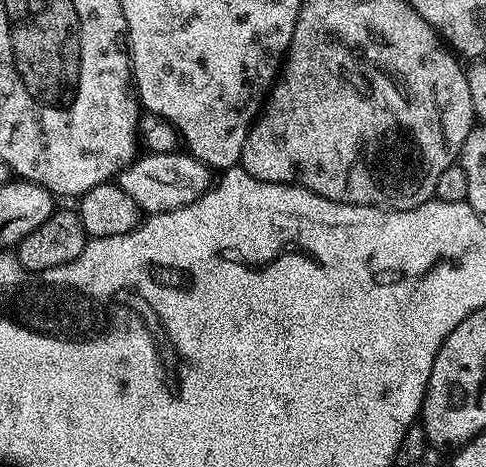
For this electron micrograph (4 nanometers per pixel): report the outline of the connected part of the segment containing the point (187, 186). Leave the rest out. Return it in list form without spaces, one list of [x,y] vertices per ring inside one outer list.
[[[148,153],[134,158],[133,162],[126,167],[119,176],[119,185],[131,201],[135,201],[138,212],[146,216],[158,215],[171,209],[179,209],[191,205],[204,191],[211,186],[210,168],[194,159],[188,153],[163,153],[151,155]]]

